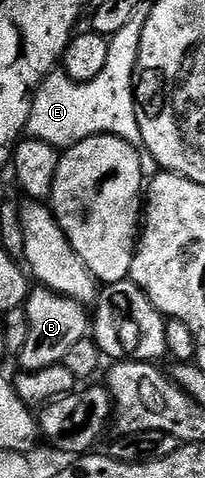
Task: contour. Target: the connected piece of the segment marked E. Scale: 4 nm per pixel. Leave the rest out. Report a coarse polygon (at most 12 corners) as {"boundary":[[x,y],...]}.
{"boundary":[[144,18],[109,39],[103,73],[50,71],[28,134],[58,149],[93,135],[144,148],[133,100]]}

